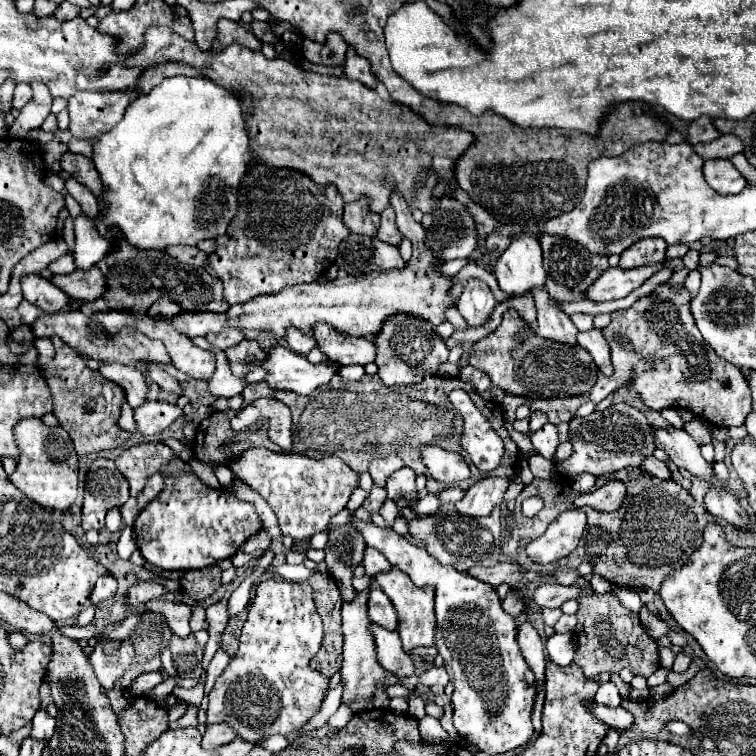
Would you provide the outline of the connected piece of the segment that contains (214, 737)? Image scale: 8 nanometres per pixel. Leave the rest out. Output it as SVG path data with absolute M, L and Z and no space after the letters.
M210 724L204 732L204 738L202 738L202 748L206 750L214 750L218 746L224 746L224 744L230 744L234 742L236 738L236 730L230 728L228 724Z

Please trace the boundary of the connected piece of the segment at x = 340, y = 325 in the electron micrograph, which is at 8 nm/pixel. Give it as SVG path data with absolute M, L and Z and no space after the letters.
M400 194L392 196L392 208L396 212L398 230L412 242L414 254L404 270L388 270L388 272L372 272L364 276L342 276L332 282L310 282L298 284L292 288L282 288L278 294L260 294L244 304L230 306L222 314L214 312L180 312L172 318L174 328L188 336L190 340L196 336L206 336L210 332L220 332L222 328L246 328L246 330L262 330L272 332L276 340L286 338L286 330L290 326L298 328L306 336L314 336L314 324L324 322L330 324L336 332L360 338L374 338L380 334L384 320L394 314L416 316L434 326L442 324L444 312L456 306L456 298L450 296L452 282L448 276L440 274L436 268L442 266L442 258L434 254L424 244L424 228L412 218L412 212L406 200Z

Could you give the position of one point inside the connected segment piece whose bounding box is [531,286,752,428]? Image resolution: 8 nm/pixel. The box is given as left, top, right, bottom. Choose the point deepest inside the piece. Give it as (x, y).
(657, 349)

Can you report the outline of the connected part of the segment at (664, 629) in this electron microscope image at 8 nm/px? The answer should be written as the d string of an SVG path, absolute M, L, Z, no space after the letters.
M642 608L642 610L640 610L640 622L642 622L644 630L648 632L648 636L652 636L654 640L658 640L658 638L666 636L666 634L668 634L668 630L670 630L670 626L668 626L668 624L664 624L664 620L660 620L658 616L650 614L646 608Z

